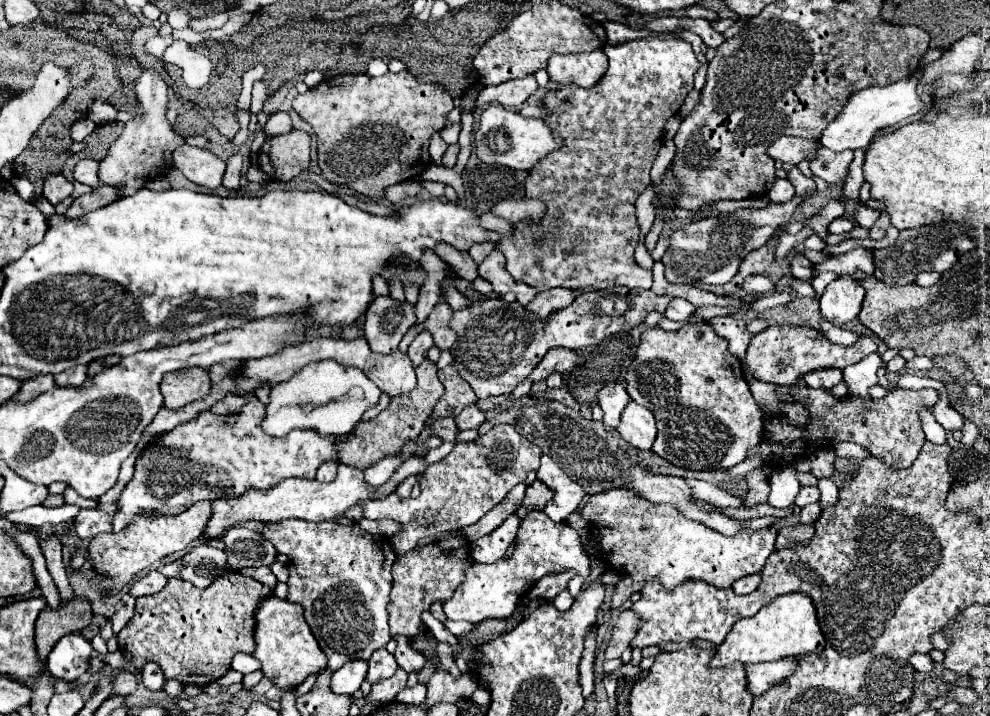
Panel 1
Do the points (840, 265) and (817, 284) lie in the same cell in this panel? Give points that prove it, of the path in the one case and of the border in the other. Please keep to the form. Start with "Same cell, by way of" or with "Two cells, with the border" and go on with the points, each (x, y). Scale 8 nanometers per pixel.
Two cells, with the border (813, 277), (819, 276), (824, 272), (833, 272), (834, 274), (836, 274), (836, 276), (839, 277)

